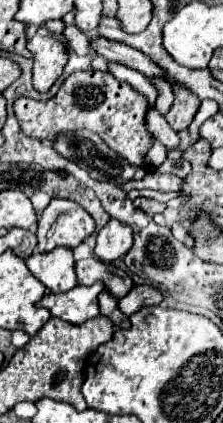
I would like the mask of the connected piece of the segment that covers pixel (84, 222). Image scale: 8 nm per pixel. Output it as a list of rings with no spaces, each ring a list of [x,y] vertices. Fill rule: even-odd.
[[[53,198],[43,210],[37,230],[39,252],[49,252],[57,246],[75,248],[89,234],[93,234],[95,222],[79,204],[63,198]]]

